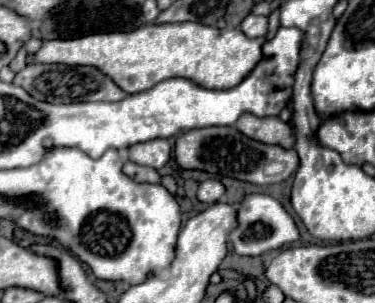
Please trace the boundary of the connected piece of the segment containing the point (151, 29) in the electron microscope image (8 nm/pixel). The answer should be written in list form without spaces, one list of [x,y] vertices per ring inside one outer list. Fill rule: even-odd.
[[[177,22],[177,24],[149,24],[133,32],[109,32],[91,34],[75,40],[51,40],[43,42],[35,56],[27,58],[31,62],[61,62],[69,66],[87,64],[97,66],[101,72],[109,74],[125,92],[135,94],[153,88],[155,84],[169,78],[187,78],[201,88],[227,90],[243,82],[251,70],[263,60],[265,38],[247,38],[239,28],[215,28],[197,22]]]

